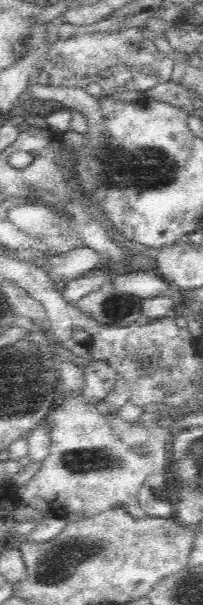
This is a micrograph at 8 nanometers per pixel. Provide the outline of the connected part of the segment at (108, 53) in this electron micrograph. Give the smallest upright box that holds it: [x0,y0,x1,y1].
[43,25,174,96]

